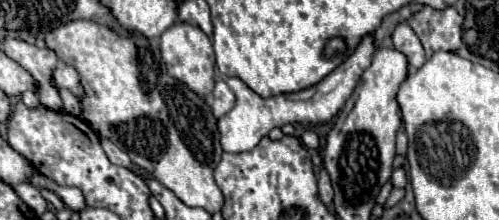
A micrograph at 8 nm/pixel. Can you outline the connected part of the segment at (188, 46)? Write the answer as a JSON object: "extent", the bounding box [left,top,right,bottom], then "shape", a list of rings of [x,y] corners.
{"extent":[160,23,214,95],"shape":[[[186,23],[172,25],[170,29],[164,31],[160,49],[162,49],[162,59],[168,65],[170,77],[184,81],[194,93],[200,93],[200,95],[212,93],[214,89],[214,49],[212,49],[210,37],[204,35],[200,27],[186,25]]]}

